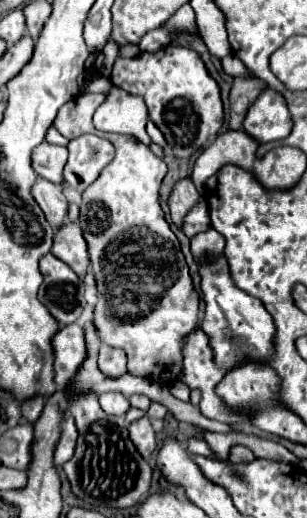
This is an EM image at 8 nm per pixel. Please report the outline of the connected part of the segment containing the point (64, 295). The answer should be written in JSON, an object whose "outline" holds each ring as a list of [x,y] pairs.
{"outline":[[[52,253],[40,259],[40,273],[44,275],[44,283],[38,291],[40,303],[58,323],[74,323],[86,307],[82,279]]]}

